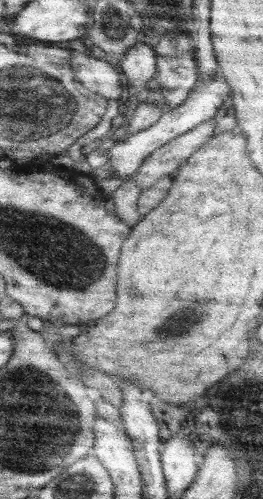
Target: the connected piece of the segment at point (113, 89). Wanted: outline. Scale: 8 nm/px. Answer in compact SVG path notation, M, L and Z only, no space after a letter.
M71 51L70 67L76 80L87 90L102 96L106 100L118 100L122 94L122 76L120 72L105 62L91 56L90 53Z

